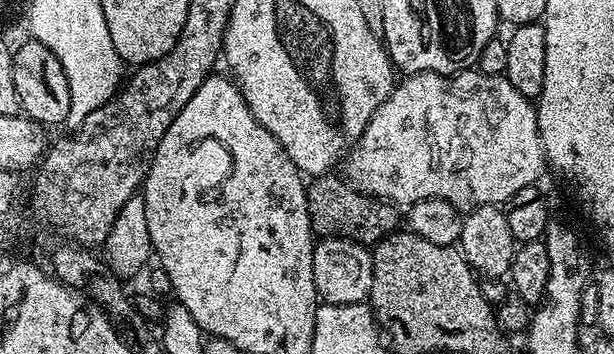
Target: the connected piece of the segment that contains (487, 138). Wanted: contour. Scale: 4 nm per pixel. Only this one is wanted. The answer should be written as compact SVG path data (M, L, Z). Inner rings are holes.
M471 68L448 75L411 73L401 80L394 84L391 95L375 115L371 115L357 144L344 158L344 176L358 191L391 201L398 207L438 197L459 210L468 211L484 205L504 206L528 185L540 182L547 162L534 102L519 95L504 75L496 77Z

